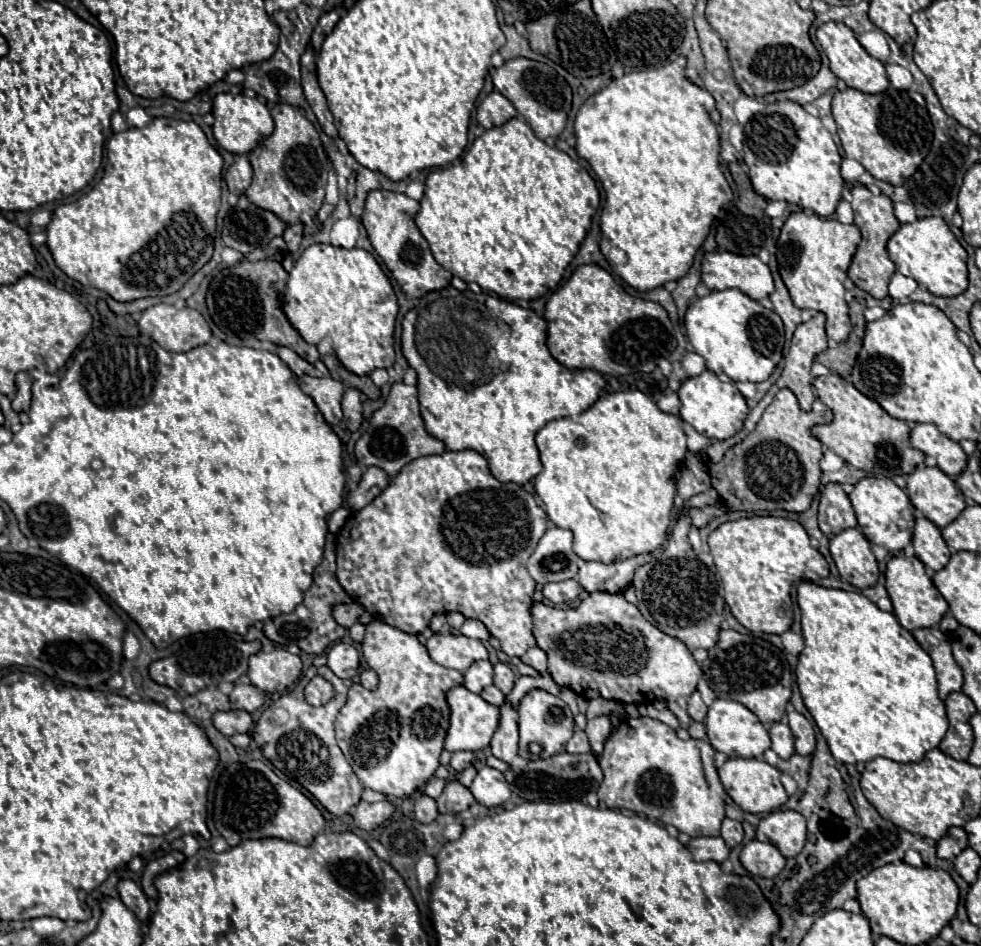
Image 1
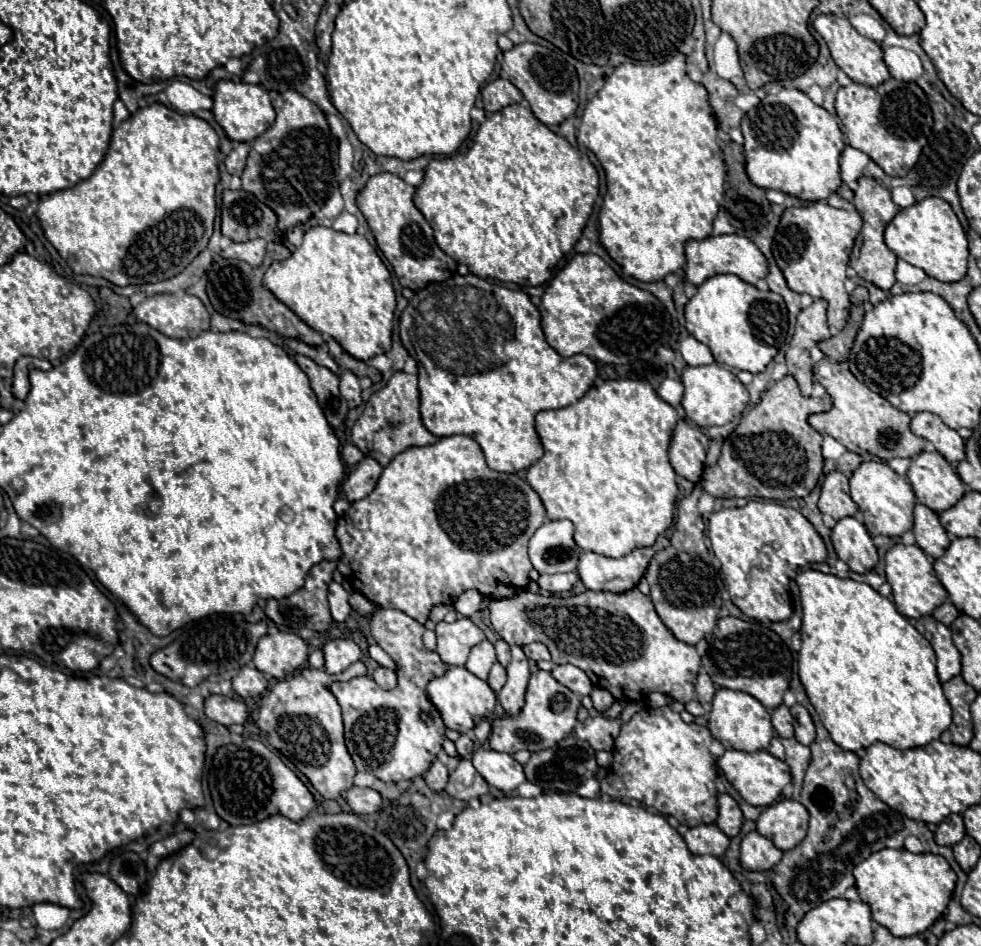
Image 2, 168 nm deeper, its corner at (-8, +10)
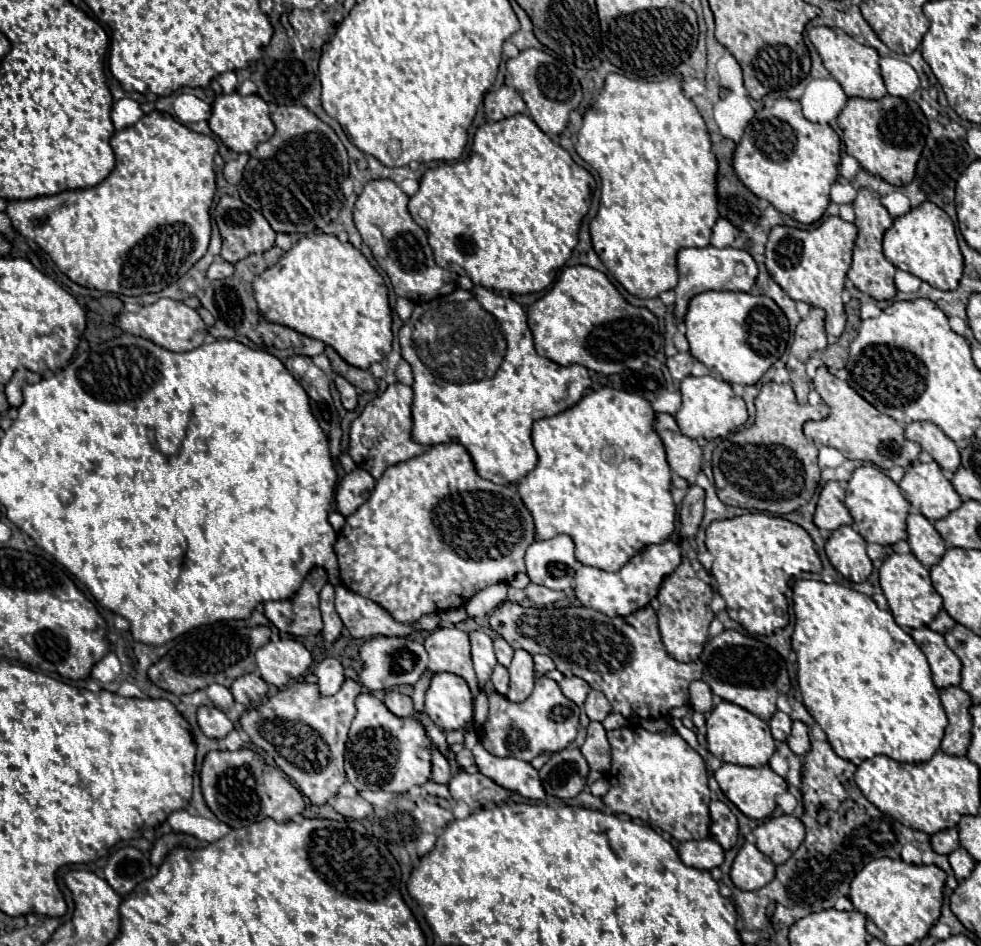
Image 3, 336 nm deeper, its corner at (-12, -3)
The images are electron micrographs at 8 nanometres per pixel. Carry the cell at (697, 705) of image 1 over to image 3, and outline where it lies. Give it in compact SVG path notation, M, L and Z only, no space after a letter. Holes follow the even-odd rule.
M693 681L691 687L689 687L689 697L691 697L691 707L693 711L699 711L703 715L707 715L711 709L713 709L713 703L711 703L711 689L707 683L703 681Z

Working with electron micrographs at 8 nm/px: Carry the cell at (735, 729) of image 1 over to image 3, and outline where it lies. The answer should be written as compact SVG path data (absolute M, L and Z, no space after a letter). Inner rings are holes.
M721 701L707 715L707 749L711 751L711 755L715 755L725 763L761 767L761 765L767 765L771 755L775 753L775 739L769 731L769 725L763 719L755 717L753 713L745 711L739 705Z

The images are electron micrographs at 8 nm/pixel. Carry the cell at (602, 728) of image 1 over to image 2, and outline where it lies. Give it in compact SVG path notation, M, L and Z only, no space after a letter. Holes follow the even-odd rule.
M595 688L591 692L591 700L593 700L593 706L595 706L595 710L599 714L605 714L613 706L613 702L615 702L615 698L607 690L603 690L603 688Z

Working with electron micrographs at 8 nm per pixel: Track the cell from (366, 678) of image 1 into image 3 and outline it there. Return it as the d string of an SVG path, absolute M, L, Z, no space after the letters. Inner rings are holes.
M397 689L387 691L387 693L385 693L383 703L385 703L385 705L387 705L387 709L389 709L393 715L397 715L397 717L411 717L411 715L415 715L411 697L409 697L407 693L397 691Z

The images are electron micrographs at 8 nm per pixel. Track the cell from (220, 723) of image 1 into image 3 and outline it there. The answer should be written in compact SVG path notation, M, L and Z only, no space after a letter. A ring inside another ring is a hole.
M199 707L197 723L201 731L211 739L223 739L233 729L233 723L229 721L229 717L215 707Z

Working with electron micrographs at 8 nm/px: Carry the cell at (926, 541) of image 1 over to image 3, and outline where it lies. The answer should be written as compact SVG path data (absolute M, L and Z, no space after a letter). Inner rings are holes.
M909 513L909 517L907 517L907 543L913 551L913 555L927 569L933 567L947 551L943 539L935 531L935 527L921 513Z

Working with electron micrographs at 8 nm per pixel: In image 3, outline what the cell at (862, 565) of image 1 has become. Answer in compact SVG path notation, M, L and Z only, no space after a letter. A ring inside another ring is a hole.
M849 525L835 529L825 543L831 565L853 583L861 583L871 575L871 559L865 551L865 539Z

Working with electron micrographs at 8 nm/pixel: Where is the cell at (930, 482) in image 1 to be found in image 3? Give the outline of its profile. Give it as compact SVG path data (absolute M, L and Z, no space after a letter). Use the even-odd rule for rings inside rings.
M935 461L931 463L913 463L905 477L899 481L899 489L905 499L923 513L929 521L947 517L953 509L961 507L961 497L947 481Z

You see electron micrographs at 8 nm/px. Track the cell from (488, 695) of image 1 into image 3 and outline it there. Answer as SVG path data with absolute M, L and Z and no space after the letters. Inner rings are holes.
M499 663L495 665L495 669L491 673L491 681L495 685L495 691L499 691L501 695L507 695L507 691L509 691L509 673L503 665L499 665Z

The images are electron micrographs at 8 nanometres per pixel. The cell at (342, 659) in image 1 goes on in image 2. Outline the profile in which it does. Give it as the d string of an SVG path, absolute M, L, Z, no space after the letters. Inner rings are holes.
M337 638L323 646L325 652L325 670L329 674L339 674L349 668L353 662L363 658L361 648L349 638Z

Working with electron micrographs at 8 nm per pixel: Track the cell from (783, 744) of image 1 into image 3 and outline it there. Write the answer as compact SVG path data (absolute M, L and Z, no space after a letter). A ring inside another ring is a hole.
M775 711L769 721L769 727L771 727L771 733L777 741L785 741L791 733L791 719L783 711Z

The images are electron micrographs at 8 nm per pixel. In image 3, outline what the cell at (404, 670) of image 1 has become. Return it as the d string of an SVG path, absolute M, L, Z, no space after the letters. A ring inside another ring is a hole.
M373 693L357 697L357 715L349 729L345 751L347 781L361 789L407 793L413 785L423 785L431 777L431 741L415 717L393 715Z

